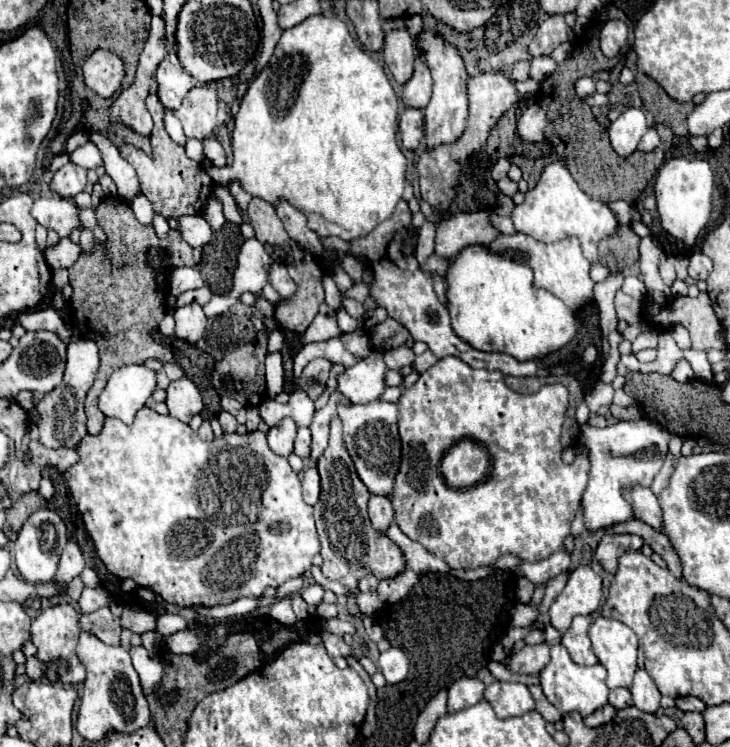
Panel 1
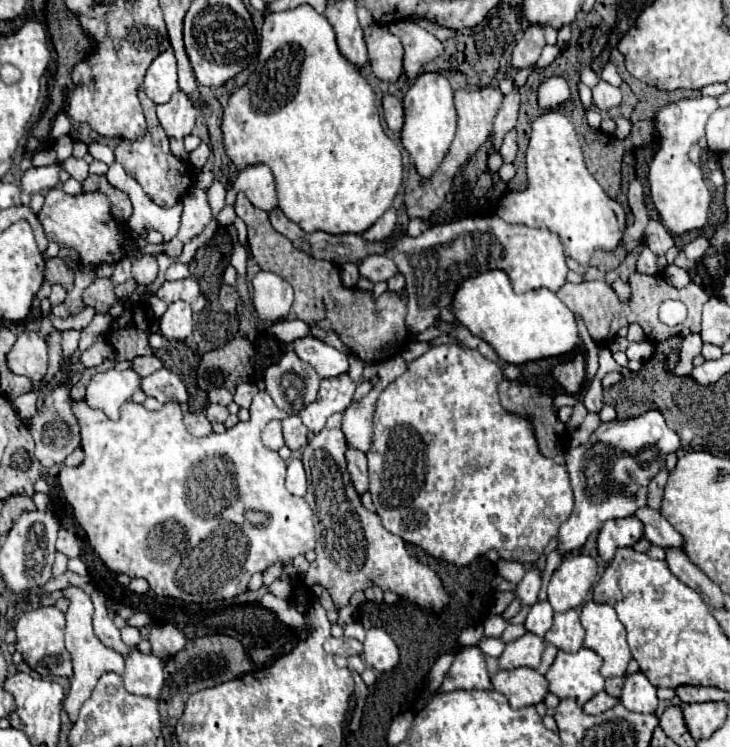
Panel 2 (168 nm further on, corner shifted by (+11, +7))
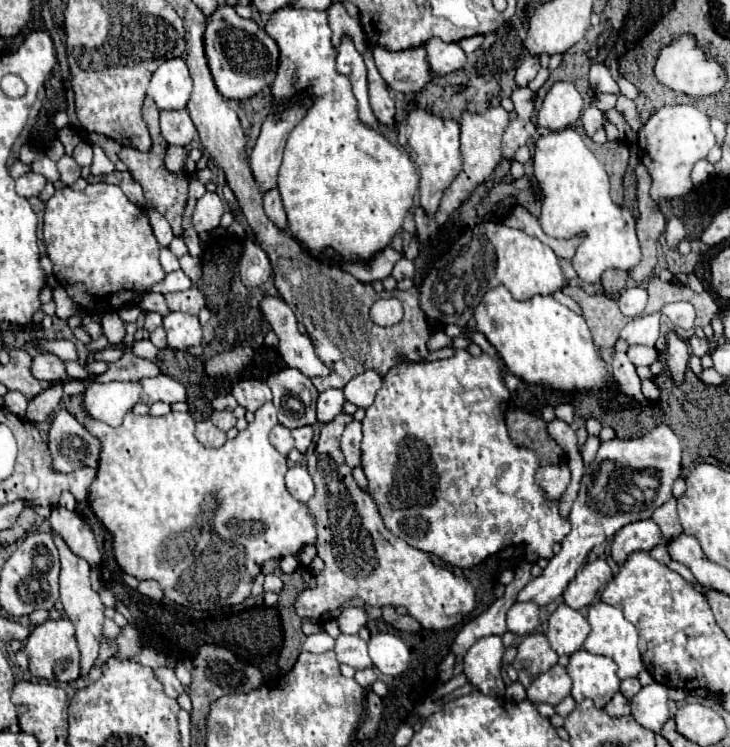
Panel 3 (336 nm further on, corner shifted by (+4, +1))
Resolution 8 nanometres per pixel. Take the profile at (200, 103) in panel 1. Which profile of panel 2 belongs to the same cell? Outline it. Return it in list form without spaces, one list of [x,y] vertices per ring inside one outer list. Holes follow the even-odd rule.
[[[177,91],[169,103],[157,105],[157,119],[165,129],[167,137],[183,139],[195,127],[195,119],[199,117],[199,109],[185,97],[185,93]]]

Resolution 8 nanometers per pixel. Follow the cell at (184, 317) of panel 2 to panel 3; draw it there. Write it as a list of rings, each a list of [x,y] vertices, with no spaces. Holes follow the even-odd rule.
[[[182,311],[170,313],[164,317],[164,329],[168,333],[168,347],[172,349],[188,349],[192,345],[200,345],[202,325],[196,315]]]

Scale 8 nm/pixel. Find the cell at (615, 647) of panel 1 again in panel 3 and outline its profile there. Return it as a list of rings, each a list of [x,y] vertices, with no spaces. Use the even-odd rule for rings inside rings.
[[[594,603],[590,609],[588,609],[588,623],[592,627],[586,643],[584,643],[584,649],[588,653],[594,653],[594,655],[606,655],[606,657],[612,657],[618,665],[618,677],[620,679],[626,679],[626,677],[636,677],[644,665],[642,665],[642,659],[640,659],[640,651],[638,651],[638,631],[636,627],[624,619],[622,611],[618,607],[612,607],[608,603]]]

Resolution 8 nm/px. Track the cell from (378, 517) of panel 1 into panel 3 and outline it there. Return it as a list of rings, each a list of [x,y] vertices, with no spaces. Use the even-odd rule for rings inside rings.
[[[352,421],[350,425],[346,425],[340,439],[340,447],[350,469],[360,467],[360,441],[362,441],[362,425],[358,421]]]

